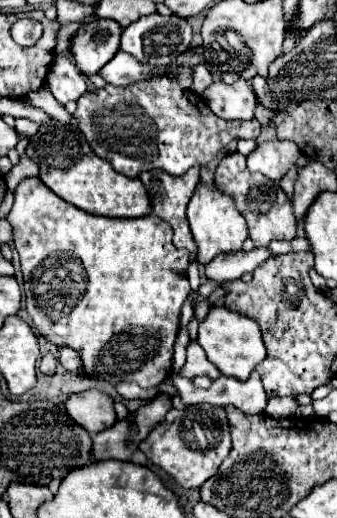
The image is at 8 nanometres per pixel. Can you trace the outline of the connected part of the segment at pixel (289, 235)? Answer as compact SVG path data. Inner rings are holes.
M238 152L226 154L216 168L216 186L234 198L238 212L248 222L250 238L256 246L268 246L272 240L292 240L296 236L296 218L292 216L290 198L284 190L262 174L254 174L246 168L246 158Z

